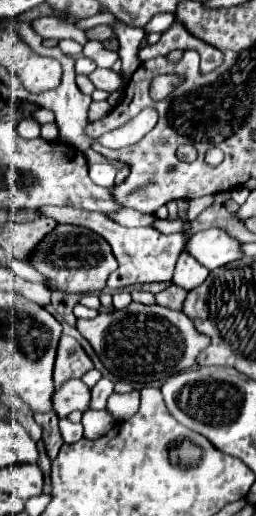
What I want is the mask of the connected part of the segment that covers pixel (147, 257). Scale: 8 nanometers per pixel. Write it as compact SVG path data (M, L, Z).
M38 207L36 209L40 215L44 217L52 217L56 223L70 223L70 225L80 225L86 229L92 229L94 233L102 235L114 251L114 257L118 261L118 268L110 277L108 277L108 289L116 291L128 285L136 285L136 283L170 283L172 281L172 271L178 259L178 253L184 247L184 237L182 233L176 235L162 235L151 226L127 228L114 221L110 221L104 213L98 211L86 211L86 209L70 209L70 207Z

